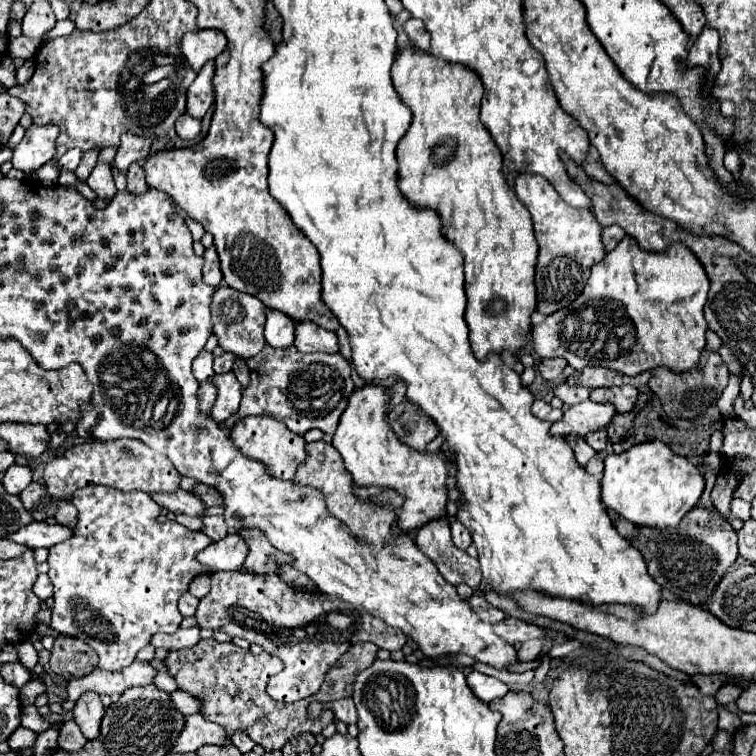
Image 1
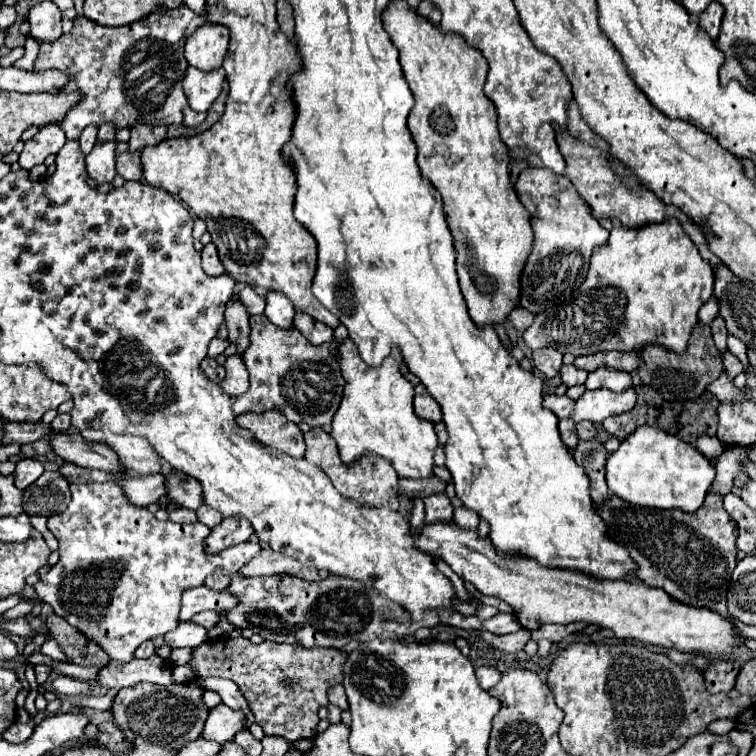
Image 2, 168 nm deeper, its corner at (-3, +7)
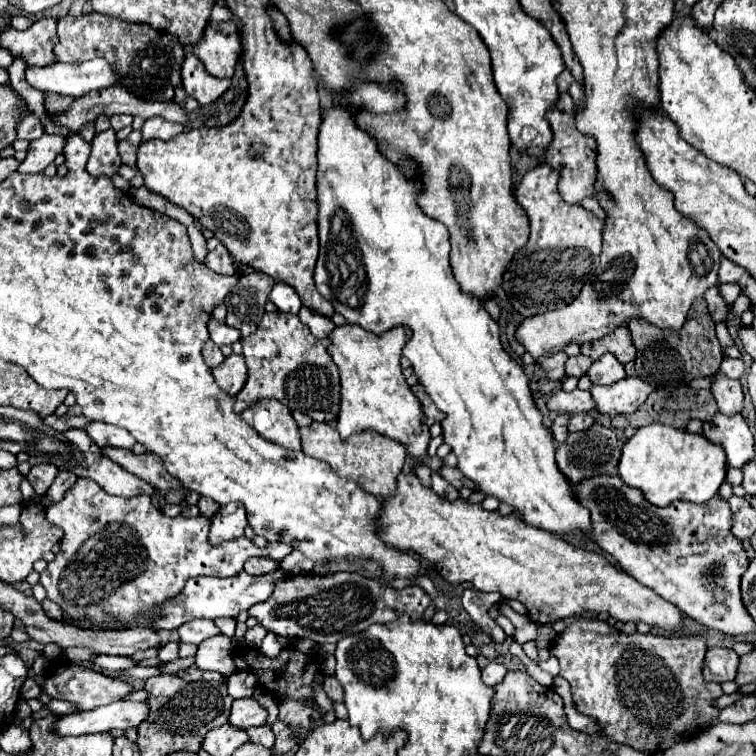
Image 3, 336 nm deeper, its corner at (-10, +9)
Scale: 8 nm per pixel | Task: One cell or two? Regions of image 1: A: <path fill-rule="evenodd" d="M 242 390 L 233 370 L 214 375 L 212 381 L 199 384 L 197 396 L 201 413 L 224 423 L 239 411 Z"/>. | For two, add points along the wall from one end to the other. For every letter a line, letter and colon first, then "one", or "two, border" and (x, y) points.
A: two, border (211, 381), (216, 389), (216, 397), (210, 410), (210, 415)

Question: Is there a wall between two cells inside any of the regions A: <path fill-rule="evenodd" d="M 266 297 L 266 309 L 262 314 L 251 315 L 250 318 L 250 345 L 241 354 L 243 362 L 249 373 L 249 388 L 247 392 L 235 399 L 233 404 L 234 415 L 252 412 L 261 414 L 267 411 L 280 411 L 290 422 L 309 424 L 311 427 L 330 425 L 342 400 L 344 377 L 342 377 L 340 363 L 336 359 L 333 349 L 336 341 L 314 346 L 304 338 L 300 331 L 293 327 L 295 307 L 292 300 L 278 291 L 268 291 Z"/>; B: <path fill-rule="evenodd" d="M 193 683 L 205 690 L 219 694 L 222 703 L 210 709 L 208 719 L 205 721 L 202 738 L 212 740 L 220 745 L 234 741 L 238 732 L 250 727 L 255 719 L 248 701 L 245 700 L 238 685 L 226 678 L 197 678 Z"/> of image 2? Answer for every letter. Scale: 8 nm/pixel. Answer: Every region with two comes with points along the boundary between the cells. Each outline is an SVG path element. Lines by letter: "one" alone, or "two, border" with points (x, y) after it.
A: two, border (263, 312), (275, 325), (285, 328), (292, 327)
B: two, border (222, 703), (233, 709), (241, 710), (246, 727)

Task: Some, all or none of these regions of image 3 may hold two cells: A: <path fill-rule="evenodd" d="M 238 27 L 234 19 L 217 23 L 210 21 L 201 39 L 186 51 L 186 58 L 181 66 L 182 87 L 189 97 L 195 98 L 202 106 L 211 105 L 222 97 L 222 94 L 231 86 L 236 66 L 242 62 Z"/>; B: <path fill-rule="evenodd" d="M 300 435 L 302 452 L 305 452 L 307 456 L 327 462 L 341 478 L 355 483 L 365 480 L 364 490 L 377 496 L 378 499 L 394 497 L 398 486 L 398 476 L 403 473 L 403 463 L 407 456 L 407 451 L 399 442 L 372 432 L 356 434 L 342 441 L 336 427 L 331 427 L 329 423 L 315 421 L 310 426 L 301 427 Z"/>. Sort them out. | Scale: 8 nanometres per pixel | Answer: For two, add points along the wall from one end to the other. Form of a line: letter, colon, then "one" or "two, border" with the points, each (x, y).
A: two, border (188, 50), (202, 63), (209, 73), (217, 77), (228, 77), (231, 79)
B: one

